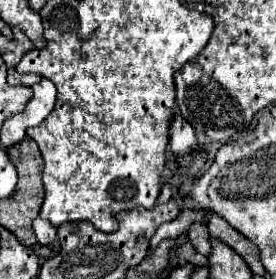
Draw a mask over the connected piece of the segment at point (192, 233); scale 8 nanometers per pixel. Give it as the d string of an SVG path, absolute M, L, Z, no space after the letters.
M194 223L188 229L188 239L192 243L192 247L196 249L196 253L200 255L210 255L210 235L206 231L206 227L202 223Z

